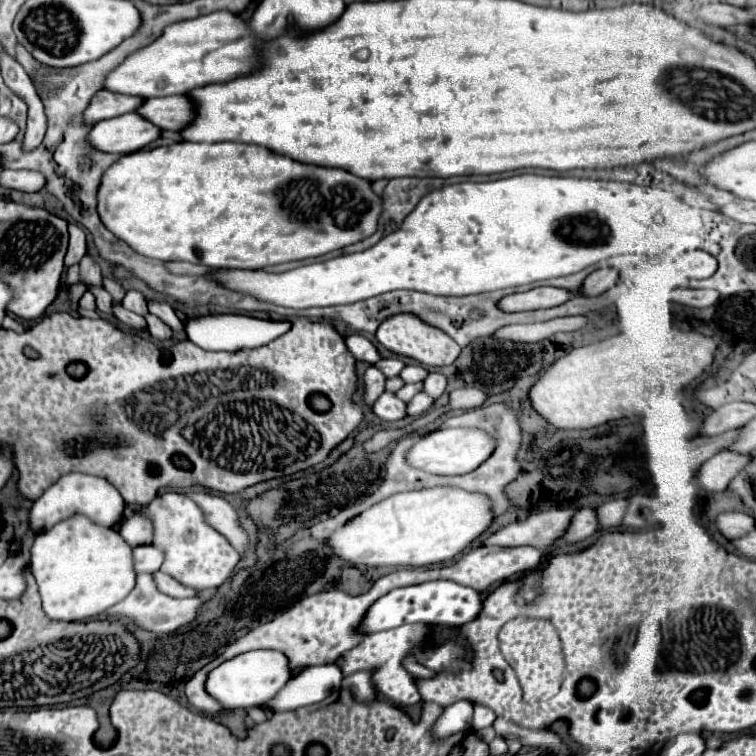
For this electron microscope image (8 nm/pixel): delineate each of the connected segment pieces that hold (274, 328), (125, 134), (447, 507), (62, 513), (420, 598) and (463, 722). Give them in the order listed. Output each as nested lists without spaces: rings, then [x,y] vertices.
[[[208,314],[208,316],[196,316],[188,318],[184,324],[188,340],[192,340],[196,346],[206,348],[206,350],[242,350],[242,348],[258,348],[262,344],[268,344],[276,340],[278,336],[286,334],[292,328],[292,322],[288,320],[260,320],[252,316],[242,316],[242,314]]]
[[[136,112],[100,120],[90,132],[90,144],[108,152],[136,152],[160,136],[160,128]]]
[[[436,486],[394,494],[348,520],[326,542],[336,556],[354,566],[428,566],[464,552],[494,520],[486,494]]]
[[[74,472],[74,474],[62,476],[34,502],[30,510],[30,522],[36,532],[42,532],[62,522],[62,518],[70,518],[74,514],[86,514],[88,518],[94,518],[94,522],[102,522],[102,526],[114,526],[116,522],[120,522],[122,510],[124,510],[124,500],[108,480],[100,476]]]
[[[434,580],[434,582],[424,582],[424,584],[414,584],[414,586],[404,586],[404,588],[394,588],[378,602],[374,602],[364,618],[358,624],[360,634],[374,634],[382,630],[390,630],[402,624],[412,624],[412,622],[426,622],[426,624],[440,624],[440,626],[450,626],[450,628],[460,628],[472,620],[476,620],[482,612],[482,596],[474,592],[472,588],[454,584],[450,580]]]
[[[458,700],[450,704],[444,714],[434,724],[436,738],[446,738],[460,730],[472,728],[472,704],[468,700]]]

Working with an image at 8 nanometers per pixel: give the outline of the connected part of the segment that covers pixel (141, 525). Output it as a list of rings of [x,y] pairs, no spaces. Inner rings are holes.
[[[134,512],[130,520],[126,520],[124,528],[122,528],[122,538],[130,544],[130,546],[142,546],[142,544],[150,544],[152,542],[152,522],[148,518],[144,518],[142,514]]]

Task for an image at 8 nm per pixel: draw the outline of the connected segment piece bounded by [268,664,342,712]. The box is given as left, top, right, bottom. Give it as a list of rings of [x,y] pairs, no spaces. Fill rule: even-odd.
[[[334,664],[308,666],[298,672],[278,694],[268,702],[270,710],[284,712],[296,710],[300,706],[310,706],[322,702],[330,692],[338,690],[342,682],[340,668]]]

